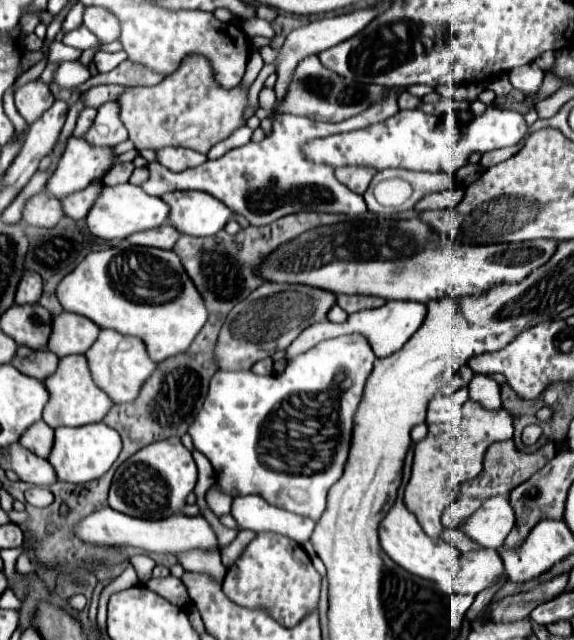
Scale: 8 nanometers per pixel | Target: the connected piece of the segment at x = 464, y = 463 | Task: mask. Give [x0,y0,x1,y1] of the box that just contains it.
[405,401,513,539]

